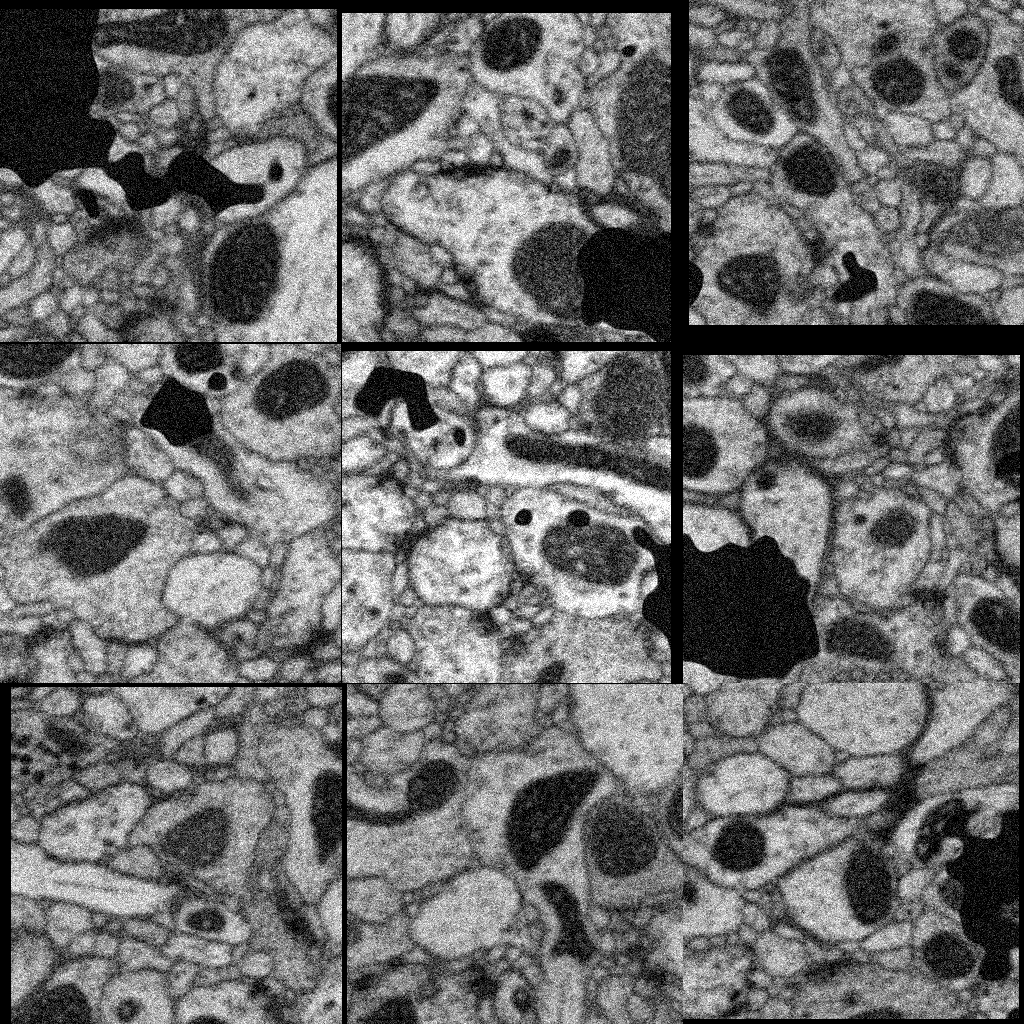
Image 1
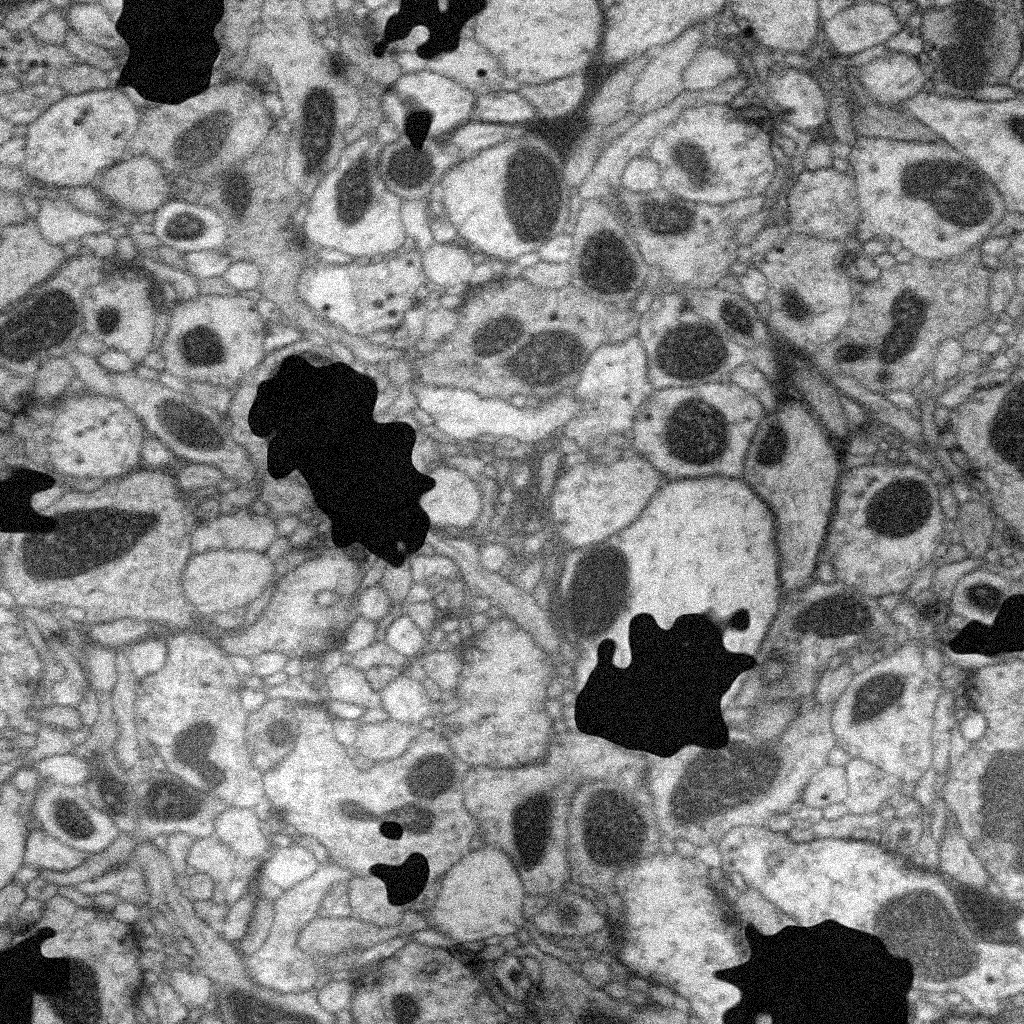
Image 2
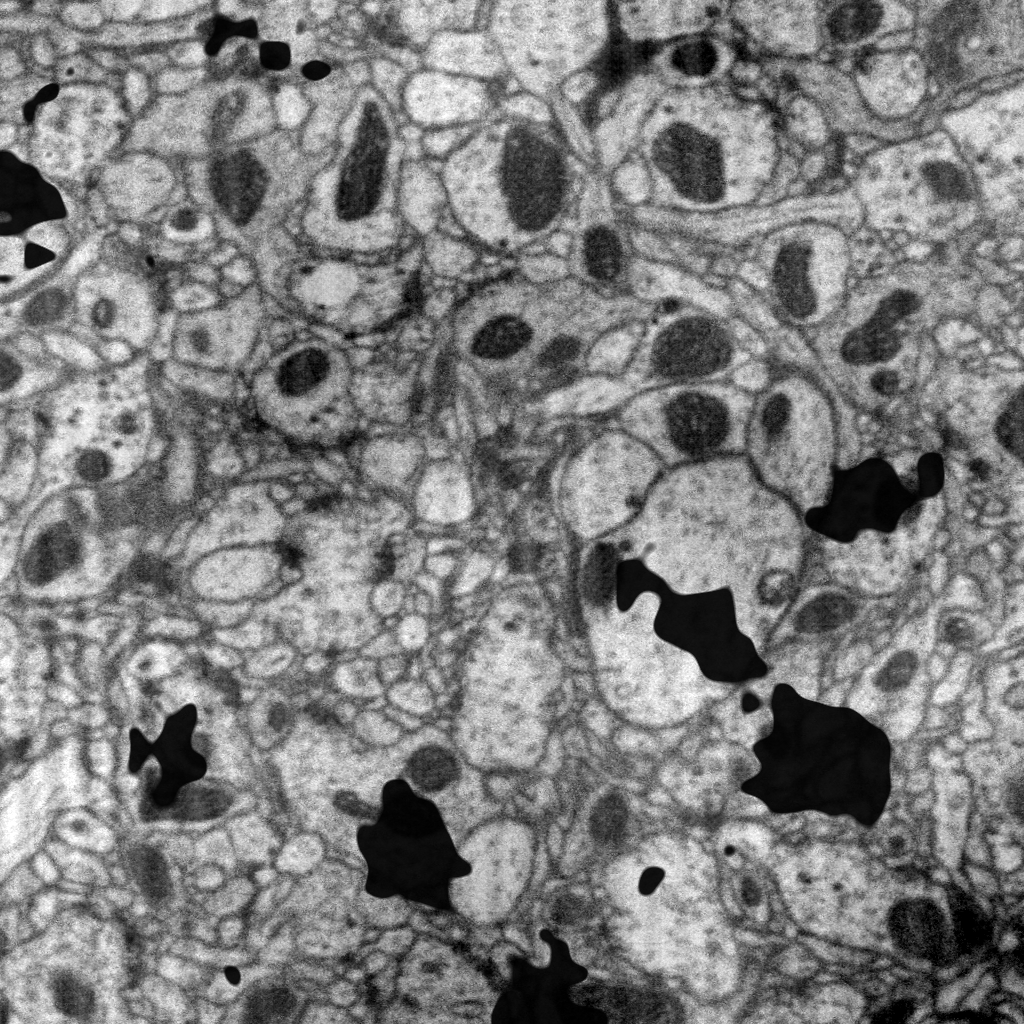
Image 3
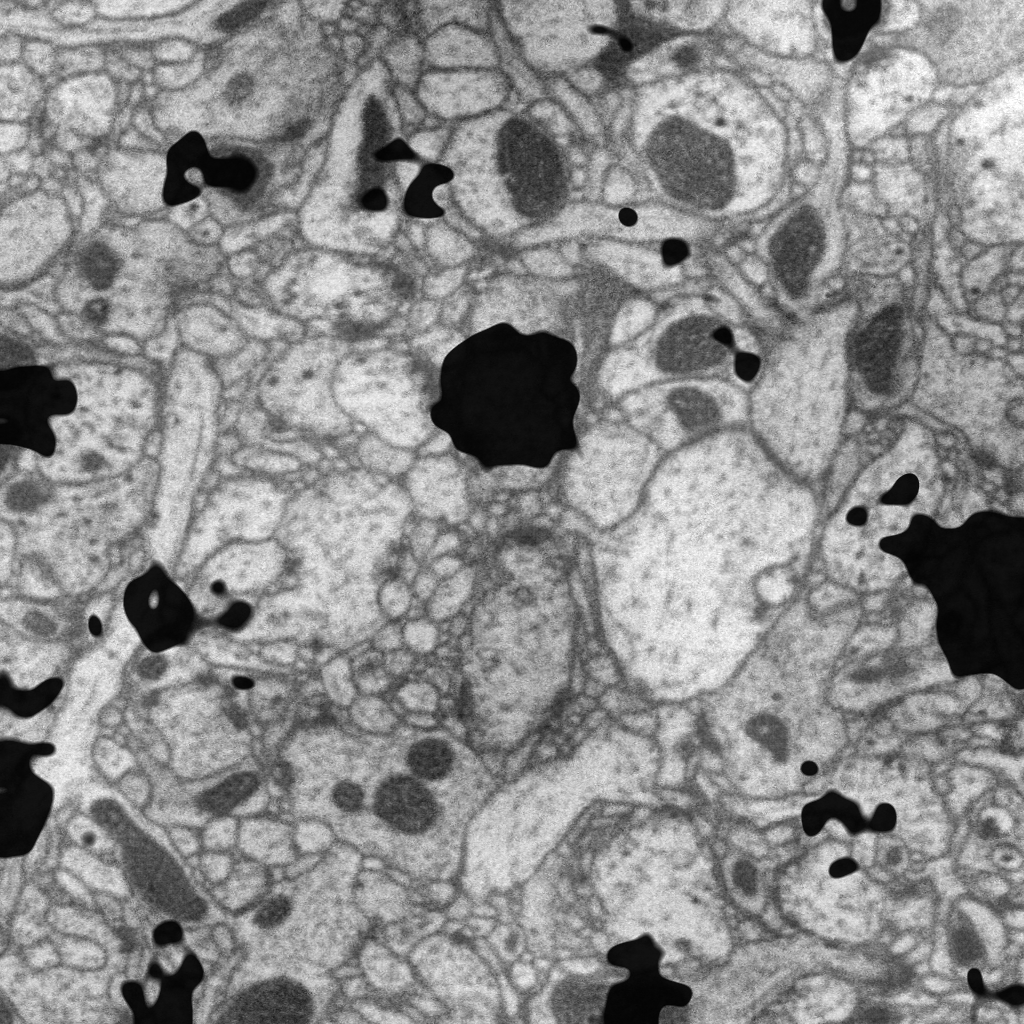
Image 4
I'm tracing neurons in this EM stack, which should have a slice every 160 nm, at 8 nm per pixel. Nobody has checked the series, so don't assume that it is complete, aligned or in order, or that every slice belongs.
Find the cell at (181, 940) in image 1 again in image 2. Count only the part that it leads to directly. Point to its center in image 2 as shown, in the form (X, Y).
(211, 264)

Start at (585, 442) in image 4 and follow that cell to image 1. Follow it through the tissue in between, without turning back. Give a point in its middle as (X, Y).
(251, 178)

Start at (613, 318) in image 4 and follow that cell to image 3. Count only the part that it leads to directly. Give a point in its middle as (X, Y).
(610, 355)

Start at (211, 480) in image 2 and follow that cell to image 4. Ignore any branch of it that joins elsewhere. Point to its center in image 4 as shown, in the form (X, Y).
(253, 459)

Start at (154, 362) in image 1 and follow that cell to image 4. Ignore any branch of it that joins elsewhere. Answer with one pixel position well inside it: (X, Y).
(121, 281)

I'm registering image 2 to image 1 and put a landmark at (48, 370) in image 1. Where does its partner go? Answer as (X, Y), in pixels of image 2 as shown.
(49, 367)

